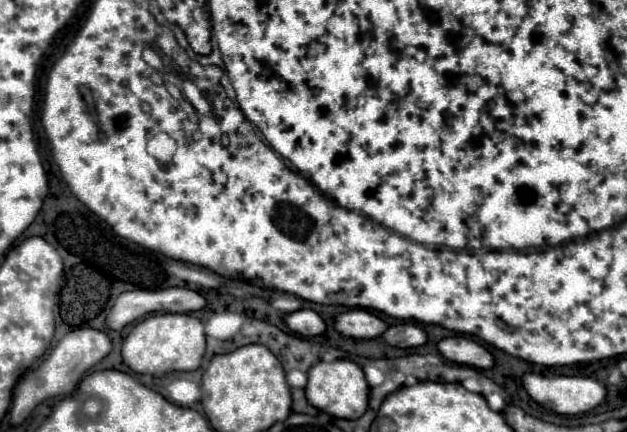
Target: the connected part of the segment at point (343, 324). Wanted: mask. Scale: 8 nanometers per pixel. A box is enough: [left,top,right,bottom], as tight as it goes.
[332,309,386,339]

